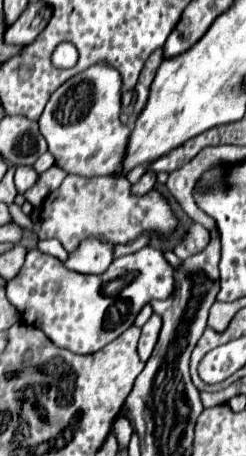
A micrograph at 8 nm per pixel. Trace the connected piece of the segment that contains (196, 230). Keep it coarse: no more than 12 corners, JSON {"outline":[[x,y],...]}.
{"outline":[[192,225],[174,253],[180,259],[196,255],[210,243],[202,225]]}

